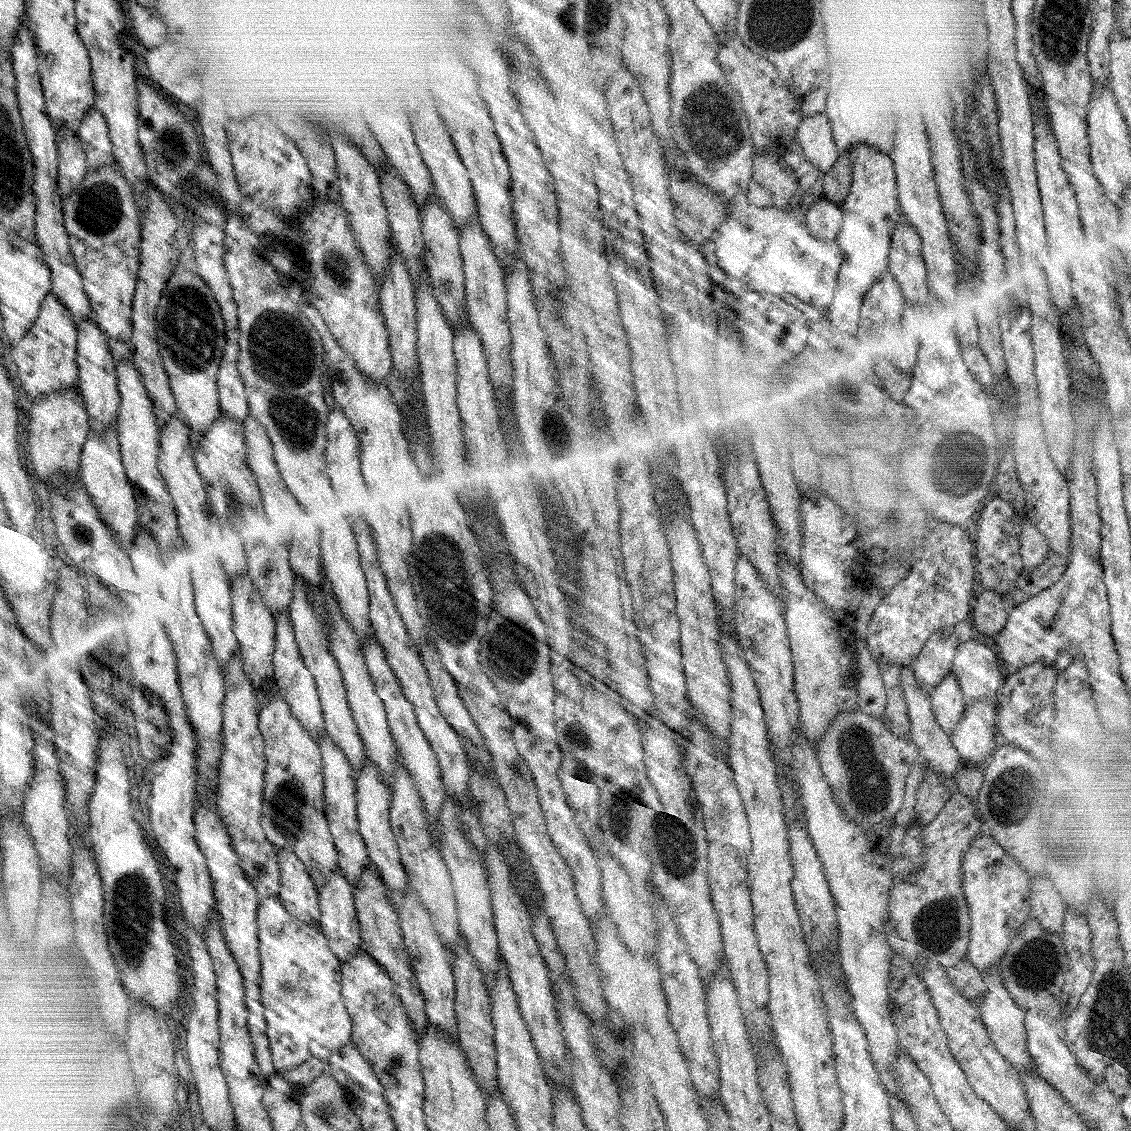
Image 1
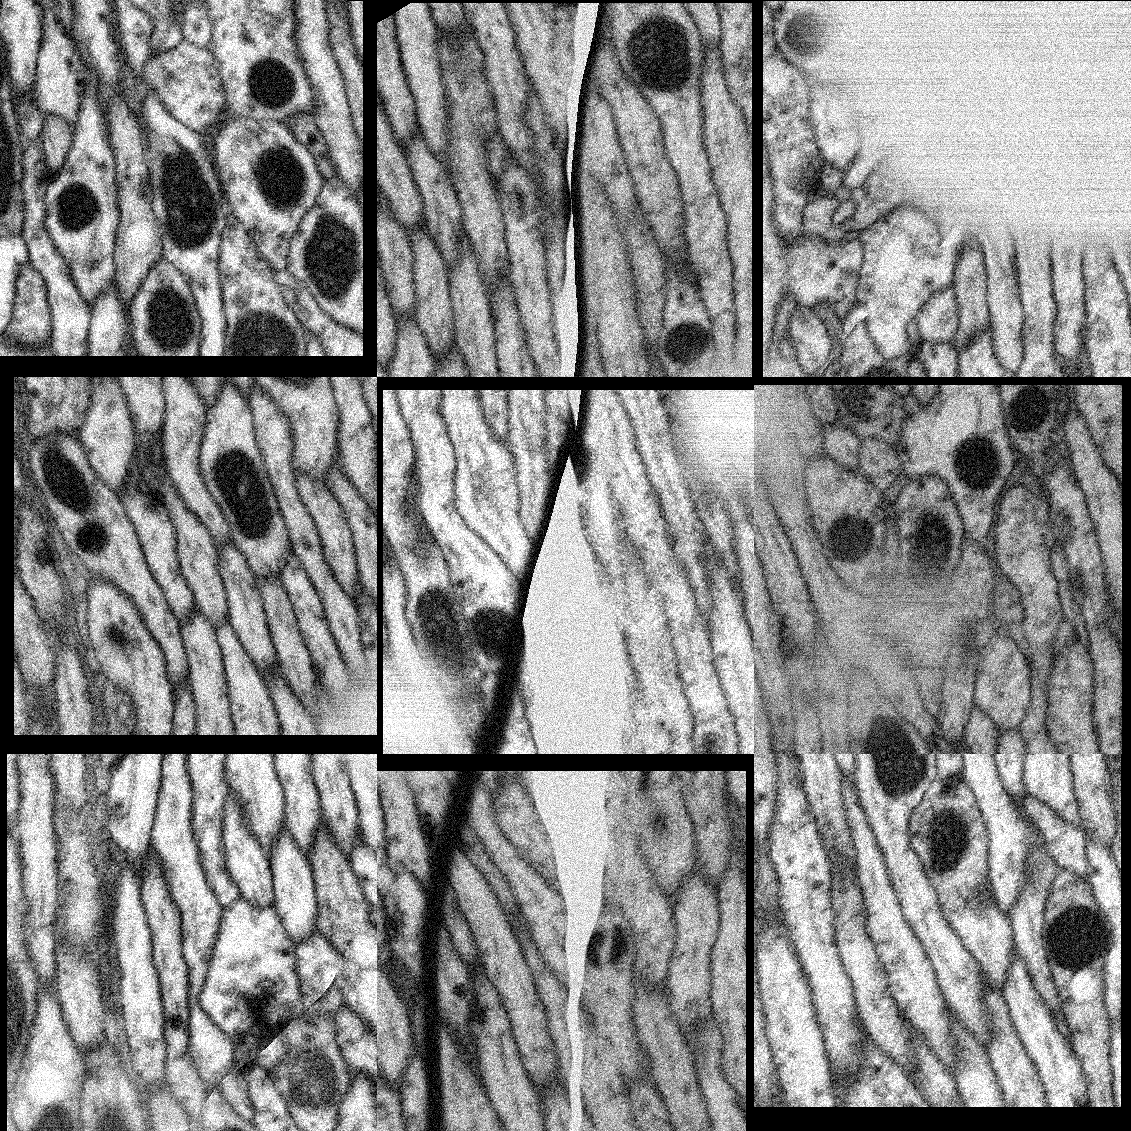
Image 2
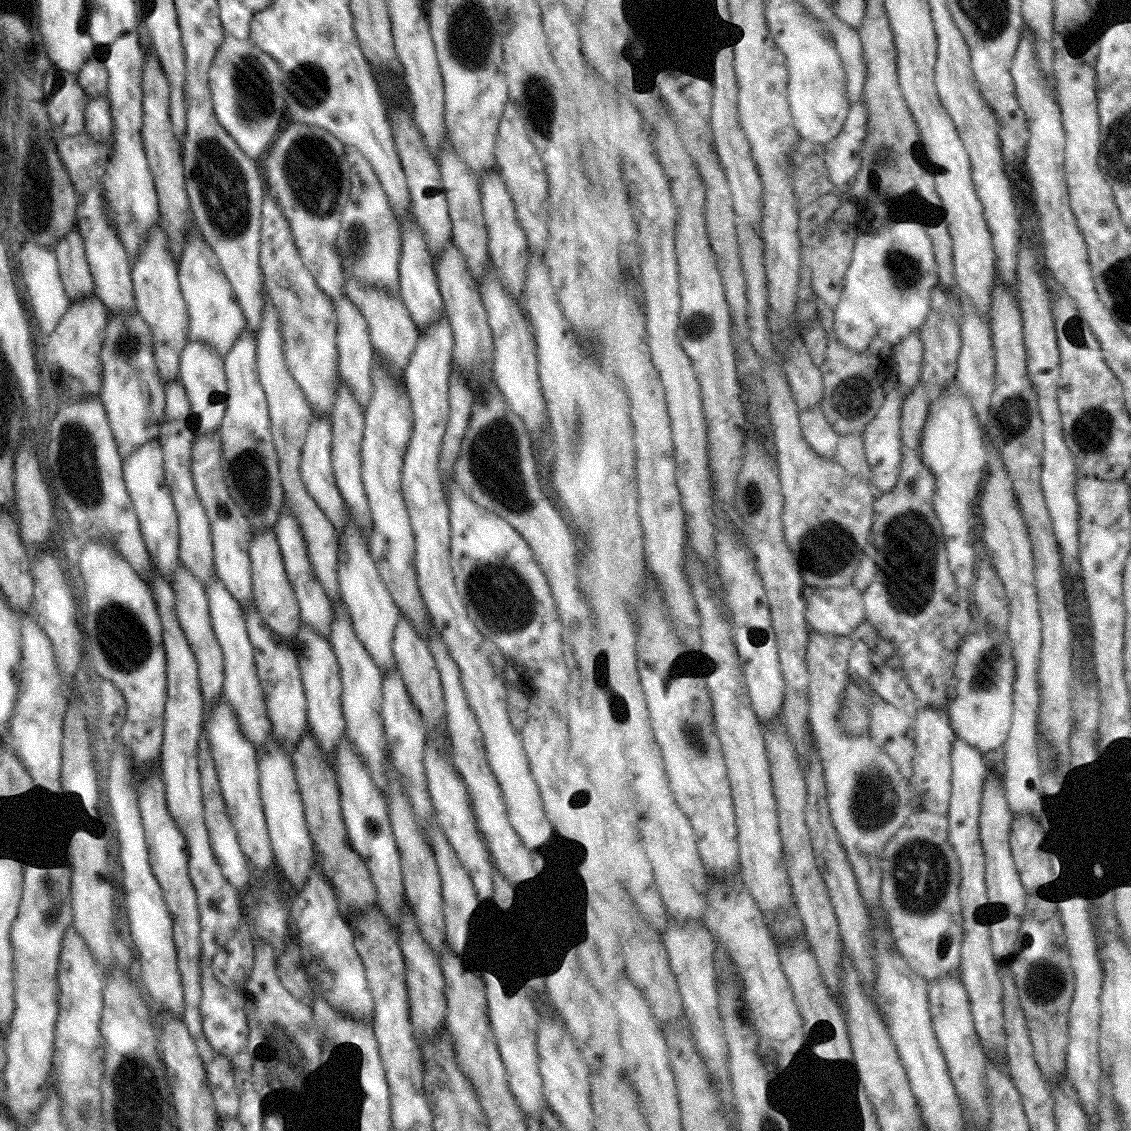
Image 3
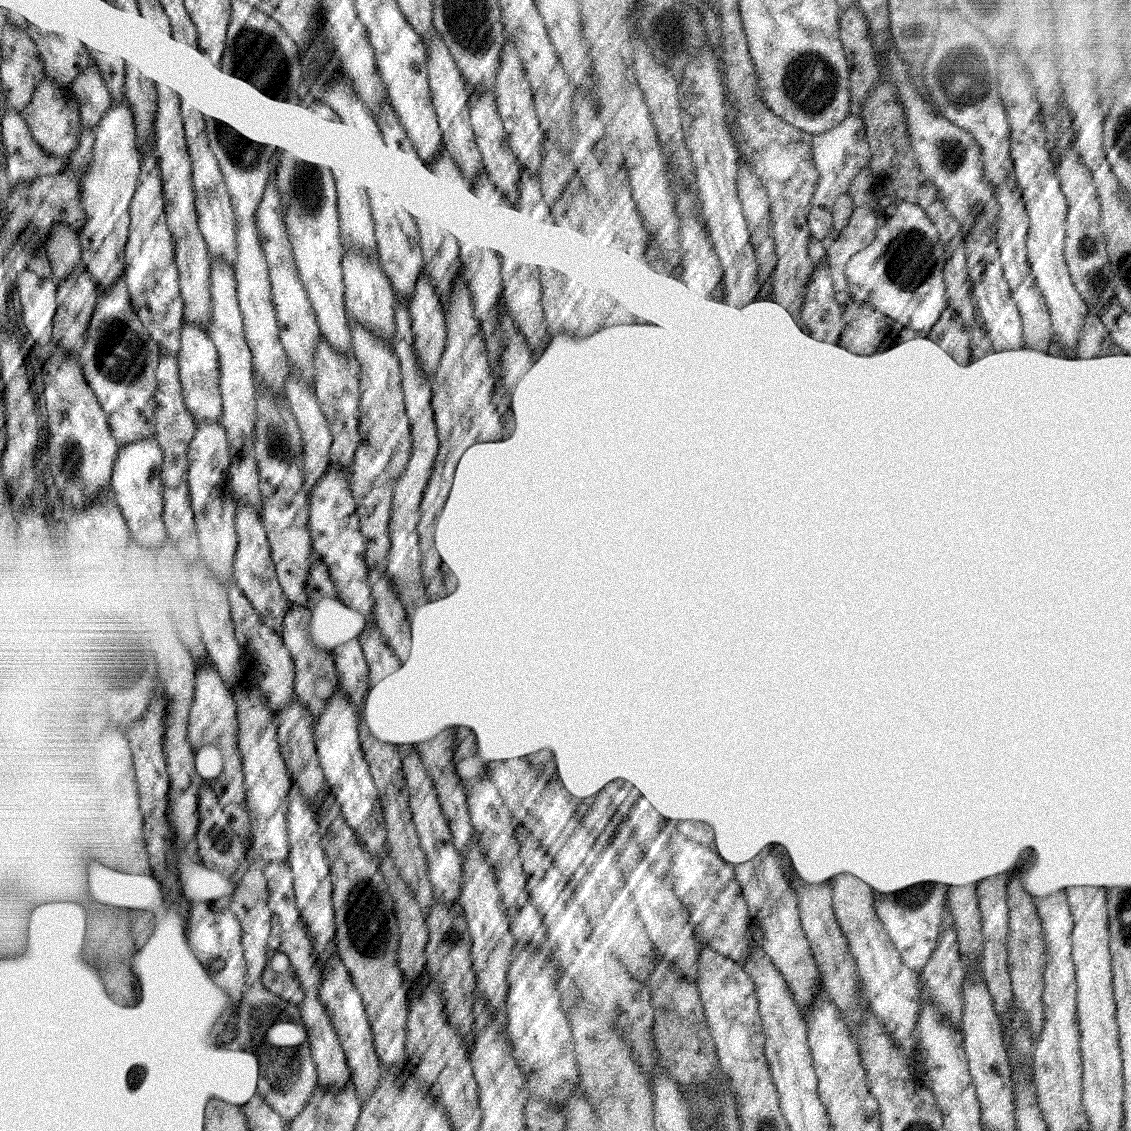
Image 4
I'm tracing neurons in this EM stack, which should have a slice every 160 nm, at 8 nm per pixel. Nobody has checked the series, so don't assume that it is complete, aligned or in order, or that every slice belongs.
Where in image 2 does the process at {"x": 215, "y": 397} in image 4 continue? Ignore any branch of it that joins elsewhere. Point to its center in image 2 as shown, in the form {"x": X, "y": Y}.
{"x": 183, "y": 426}

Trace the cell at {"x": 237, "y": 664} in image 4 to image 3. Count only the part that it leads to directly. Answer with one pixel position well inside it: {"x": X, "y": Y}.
{"x": 241, "y": 689}

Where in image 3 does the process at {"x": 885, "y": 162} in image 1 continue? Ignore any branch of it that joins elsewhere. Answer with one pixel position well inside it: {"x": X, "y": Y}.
{"x": 888, "y": 292}

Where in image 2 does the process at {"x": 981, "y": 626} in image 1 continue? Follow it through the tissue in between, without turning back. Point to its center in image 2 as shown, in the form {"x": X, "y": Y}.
{"x": 1008, "y": 607}

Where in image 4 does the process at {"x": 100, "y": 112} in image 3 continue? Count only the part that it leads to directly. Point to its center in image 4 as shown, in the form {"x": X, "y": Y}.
{"x": 89, "y": 89}

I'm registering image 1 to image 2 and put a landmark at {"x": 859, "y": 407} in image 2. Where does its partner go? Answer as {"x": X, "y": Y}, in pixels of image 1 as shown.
{"x": 839, "y": 405}

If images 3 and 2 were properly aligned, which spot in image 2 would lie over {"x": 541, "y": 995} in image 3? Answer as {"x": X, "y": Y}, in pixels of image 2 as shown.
{"x": 520, "y": 992}

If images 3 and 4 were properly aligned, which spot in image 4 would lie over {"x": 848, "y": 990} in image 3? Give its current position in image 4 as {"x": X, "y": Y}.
{"x": 846, "y": 995}

